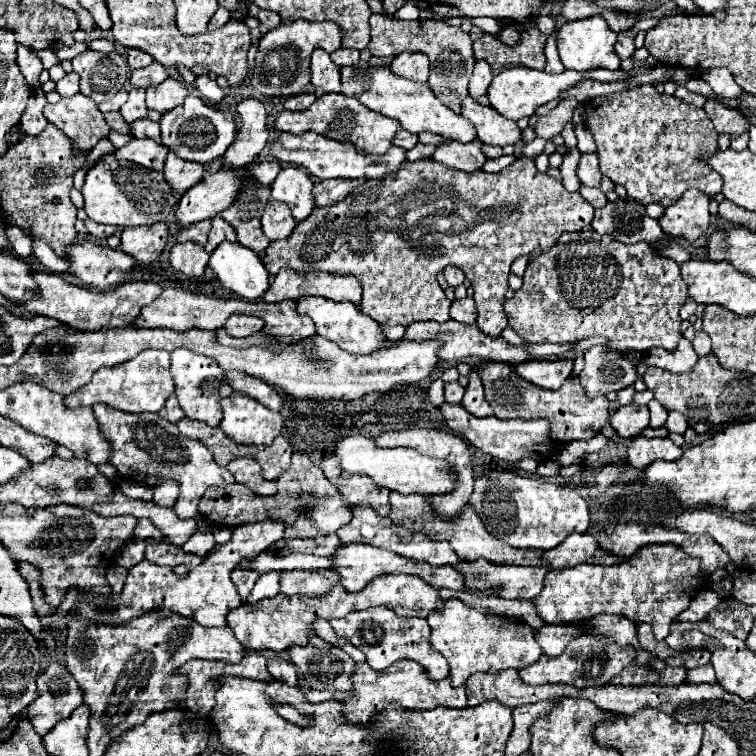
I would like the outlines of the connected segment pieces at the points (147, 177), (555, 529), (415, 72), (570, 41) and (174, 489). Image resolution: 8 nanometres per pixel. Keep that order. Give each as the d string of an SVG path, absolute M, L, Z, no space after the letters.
M114 152L102 156L86 172L82 196L84 196L84 210L90 220L100 224L120 226L120 228L164 222L178 202L168 182L162 178L162 172L148 170L128 160L118 160Z
M488 470L476 476L468 502L486 530L514 548L550 550L572 532L586 532L590 524L588 504L574 488L536 478L524 478L514 470Z
M402 52L394 56L392 64L388 66L394 74L404 76L414 82L426 82L428 80L428 56L420 52Z
M590 16L584 20L570 20L556 32L556 46L564 68L568 70L590 70L590 68L620 68L620 58L614 52L616 32L610 30L602 16Z
M164 482L154 488L154 502L160 506L166 506L166 508L172 508L176 504L178 492L180 492L180 488L176 486L176 482Z

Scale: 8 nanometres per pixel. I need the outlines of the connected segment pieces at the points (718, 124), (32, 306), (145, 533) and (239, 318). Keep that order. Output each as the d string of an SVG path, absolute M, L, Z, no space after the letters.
M708 98L704 104L704 110L706 110L708 118L712 120L716 132L734 136L734 134L744 134L750 126L748 118L744 118L744 114L740 114L740 110L730 108L716 98Z
M34 272L34 280L40 288L40 298L24 304L22 308L46 318L56 318L76 330L102 330L102 328L124 328L124 326L134 326L134 320L138 318L142 306L148 306L148 302L154 302L162 286L156 282L128 282L122 284L114 290L106 292L92 292L88 288L68 284L56 274L46 274L46 272Z
M138 522L138 526L134 528L134 540L138 538L156 538L162 540L164 534L160 534L160 530L156 530L156 526L152 526L152 522Z
M232 314L226 324L224 330L228 336L234 338L244 338L244 336L252 336L256 332L260 332L264 326L264 322L256 316L246 316L246 314Z

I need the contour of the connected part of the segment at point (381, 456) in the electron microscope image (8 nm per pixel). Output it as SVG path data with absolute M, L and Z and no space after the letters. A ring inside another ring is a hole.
M348 436L340 440L330 454L340 460L340 466L346 472L364 474L378 486L396 490L400 494L442 494L454 488L454 476L446 462L424 456L412 448L380 448L366 436Z

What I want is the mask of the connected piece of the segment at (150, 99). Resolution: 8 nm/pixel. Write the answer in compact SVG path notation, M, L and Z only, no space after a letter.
M166 78L160 86L152 86L146 90L146 104L150 110L158 110L160 114L180 106L188 96L186 86L174 78Z

